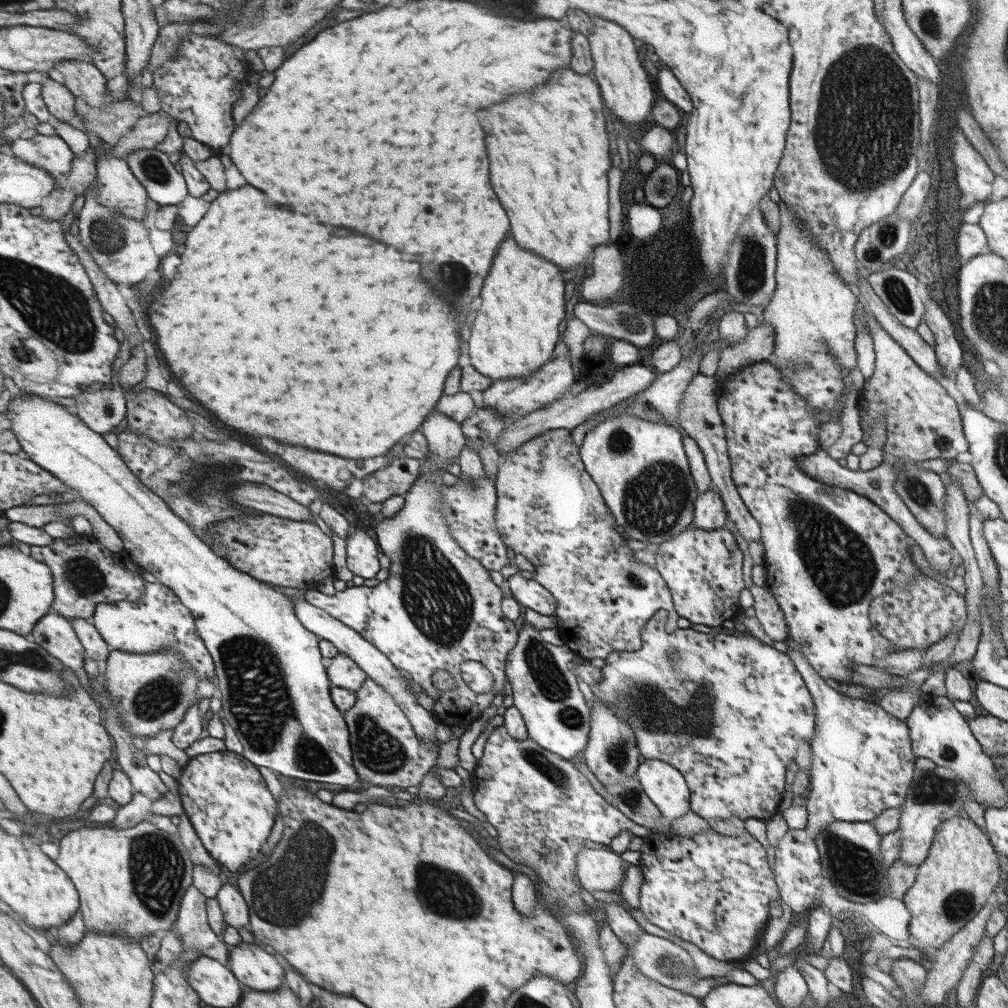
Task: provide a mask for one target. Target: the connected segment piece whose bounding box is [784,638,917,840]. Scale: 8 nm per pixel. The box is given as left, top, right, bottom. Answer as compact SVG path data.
M787 638L787 656L795 662L796 668L803 676L803 680L811 692L815 701L817 712L816 735L810 742L810 754L812 754L811 786L809 789L807 807L807 833L816 840L819 831L829 828L835 820L844 822L872 822L885 810L900 807L907 800L908 792L914 781L914 762L917 758L910 750L910 739L908 738L908 727L900 722L899 717L892 716L879 703L864 702L860 698L848 698L845 694L830 688L820 674L808 664L804 658L798 642Z

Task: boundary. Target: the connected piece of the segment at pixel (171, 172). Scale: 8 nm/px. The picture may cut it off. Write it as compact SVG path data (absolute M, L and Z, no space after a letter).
M140 150L130 155L128 160L131 170L148 189L153 203L176 206L191 195L187 177L166 152Z

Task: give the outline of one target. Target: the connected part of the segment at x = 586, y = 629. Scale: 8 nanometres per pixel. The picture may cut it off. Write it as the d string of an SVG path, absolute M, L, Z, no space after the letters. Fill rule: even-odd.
M556 428L548 430L530 439L528 442L521 444L512 453L508 453L503 457L500 457L498 463L498 477L496 479L496 492L497 492L497 505L496 505L496 522L498 532L501 534L505 545L516 554L523 554L529 561L533 562L535 566L535 572L533 579L539 581L544 588L547 588L552 596L555 596L557 602L557 617L562 620L562 624L557 626L558 633L567 648L570 648L576 655L584 658L587 662L592 659L600 658L607 660L608 656L612 653L619 652L636 652L642 649L642 638L640 631L644 628L644 625L662 608L668 611L668 618L666 622L666 629L668 633L674 633L678 628L678 613L674 612L672 606L672 597L670 596L670 586L666 586L667 582L662 580L663 576L660 576L656 570L652 570L651 567L644 566L644 563L634 558L634 551L630 550L622 536L614 530L616 528L615 515L608 510L609 505L606 503L606 498L602 495L602 491L599 485L595 483L595 480L584 470L584 464L580 460L580 454L578 454L578 446L572 442L570 438L570 431L564 428Z

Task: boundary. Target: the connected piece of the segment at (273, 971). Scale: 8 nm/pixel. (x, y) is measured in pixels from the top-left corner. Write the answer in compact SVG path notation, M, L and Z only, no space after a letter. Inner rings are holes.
M242 942L231 951L232 970L240 980L256 990L278 990L286 980L286 970L280 960L264 948Z

